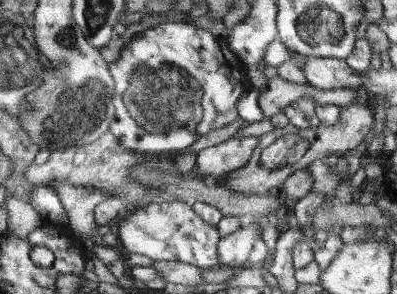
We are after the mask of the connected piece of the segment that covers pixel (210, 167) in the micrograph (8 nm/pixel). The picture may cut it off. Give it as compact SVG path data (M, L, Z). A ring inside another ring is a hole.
M260 136L242 138L230 137L220 145L204 148L198 155L200 171L208 171L208 175L216 173L216 179L222 180L228 172L244 167L254 155L254 148L260 144Z

